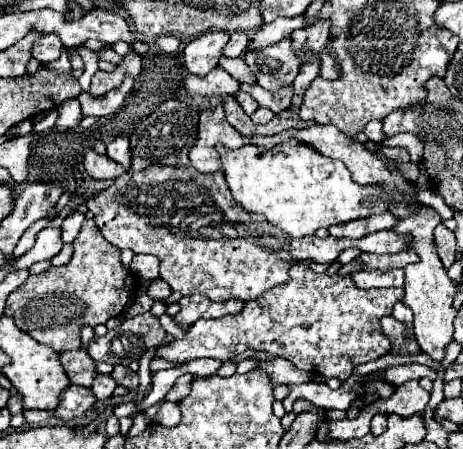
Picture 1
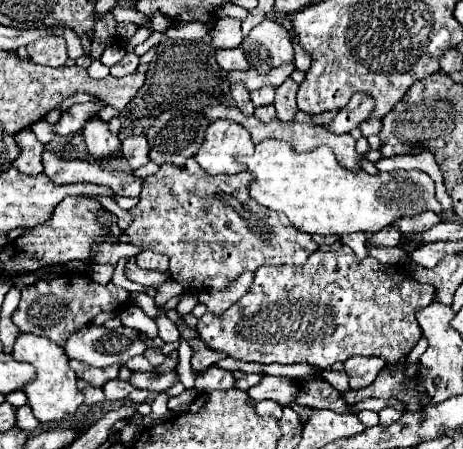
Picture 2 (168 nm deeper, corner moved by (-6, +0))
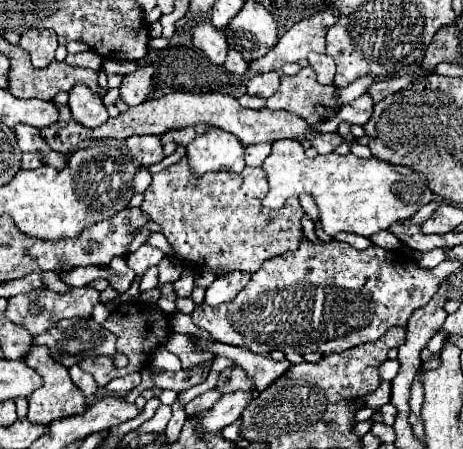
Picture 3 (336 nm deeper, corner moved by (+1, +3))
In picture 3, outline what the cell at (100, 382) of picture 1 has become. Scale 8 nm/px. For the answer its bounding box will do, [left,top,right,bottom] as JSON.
[106,373,140,395]

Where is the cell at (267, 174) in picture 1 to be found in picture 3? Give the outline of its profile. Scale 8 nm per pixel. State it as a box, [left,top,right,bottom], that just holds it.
[262,139,434,237]

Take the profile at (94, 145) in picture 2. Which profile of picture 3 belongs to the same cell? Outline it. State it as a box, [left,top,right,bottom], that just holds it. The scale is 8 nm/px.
[68,85,108,127]

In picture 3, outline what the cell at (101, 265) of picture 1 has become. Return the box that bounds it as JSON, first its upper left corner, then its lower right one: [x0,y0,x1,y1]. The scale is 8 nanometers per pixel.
[6,287,98,335]

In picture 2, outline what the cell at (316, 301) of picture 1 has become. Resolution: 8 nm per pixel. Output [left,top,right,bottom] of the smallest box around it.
[197,246,433,370]

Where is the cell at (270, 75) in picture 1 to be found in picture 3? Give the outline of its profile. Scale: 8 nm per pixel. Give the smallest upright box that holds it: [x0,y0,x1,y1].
[222,1,278,61]

